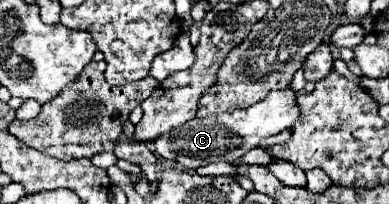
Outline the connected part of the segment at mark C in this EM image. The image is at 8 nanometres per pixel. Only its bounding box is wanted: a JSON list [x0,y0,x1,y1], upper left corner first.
[156,86,300,168]

